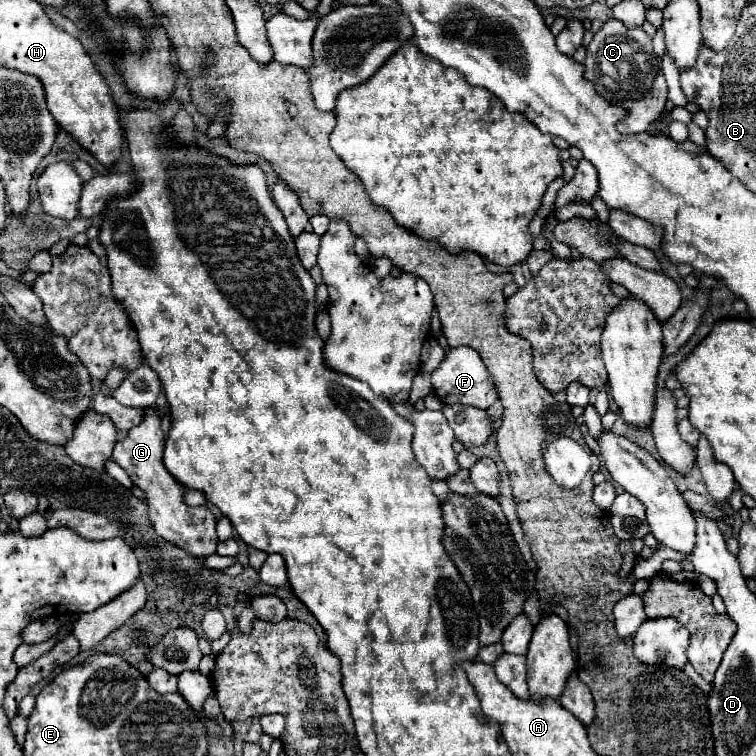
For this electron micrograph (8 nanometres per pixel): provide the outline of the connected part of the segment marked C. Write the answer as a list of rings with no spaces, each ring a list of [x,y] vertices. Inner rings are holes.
[[[610,19],[594,33],[592,43],[586,49],[586,79],[596,85],[596,91],[614,105],[628,109],[628,117],[618,123],[620,133],[642,133],[654,123],[666,105],[666,81],[662,75],[660,59],[652,49],[652,39],[642,27],[628,29],[622,21]],[[636,77],[636,79],[628,79]]]

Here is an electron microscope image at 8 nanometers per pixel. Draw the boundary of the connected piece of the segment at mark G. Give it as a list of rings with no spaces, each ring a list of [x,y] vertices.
[[[148,409],[144,421],[134,429],[130,429],[122,441],[116,441],[112,459],[130,475],[132,483],[144,491],[156,533],[162,535],[168,543],[184,549],[186,553],[206,559],[208,555],[216,553],[218,545],[216,517],[206,507],[190,507],[184,503],[186,487],[180,485],[180,481],[176,481],[166,471],[166,467],[162,465],[162,453],[164,453],[164,433],[160,429],[160,417],[156,409]]]

